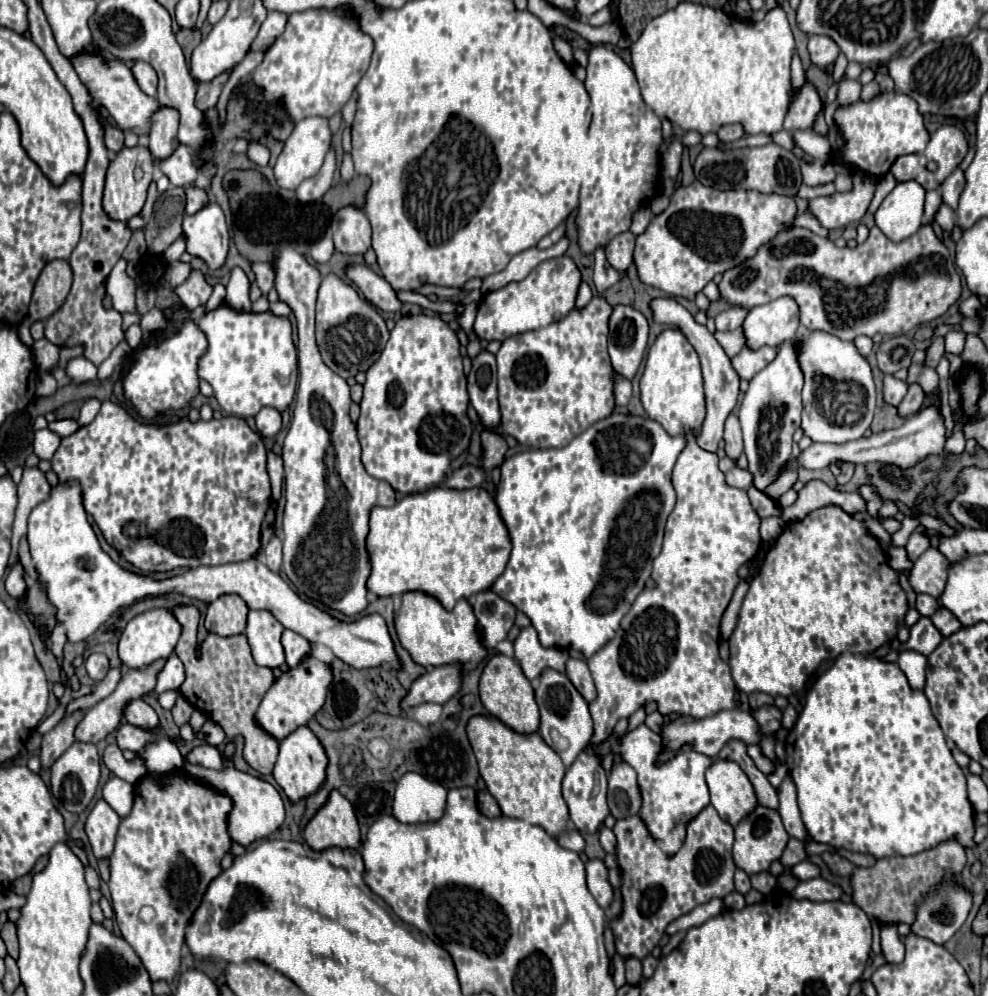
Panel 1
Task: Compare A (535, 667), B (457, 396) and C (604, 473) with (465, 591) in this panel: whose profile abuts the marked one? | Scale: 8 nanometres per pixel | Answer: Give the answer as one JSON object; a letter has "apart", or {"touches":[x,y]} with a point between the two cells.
{"A":"apart","B":{"touches":[423,490]},"C":{"touches":[507,536]}}

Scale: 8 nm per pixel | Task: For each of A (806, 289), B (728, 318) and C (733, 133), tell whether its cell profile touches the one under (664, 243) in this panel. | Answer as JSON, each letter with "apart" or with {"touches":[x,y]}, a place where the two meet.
{"A":{"touches":[755,251]},"B":"apart","C":"apart"}

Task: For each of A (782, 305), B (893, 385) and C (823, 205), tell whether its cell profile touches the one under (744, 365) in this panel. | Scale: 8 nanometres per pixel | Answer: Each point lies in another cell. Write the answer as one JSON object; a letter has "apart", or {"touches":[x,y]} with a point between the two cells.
{"A":{"touches":[761,347]},"B":"apart","C":"apart"}

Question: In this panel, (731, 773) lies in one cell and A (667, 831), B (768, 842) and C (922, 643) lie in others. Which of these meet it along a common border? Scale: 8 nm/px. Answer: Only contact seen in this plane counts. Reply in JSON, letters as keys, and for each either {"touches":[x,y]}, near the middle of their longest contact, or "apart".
{"A":{"touches":[706,782]},"B":{"touches":[746,816]},"C":"apart"}

